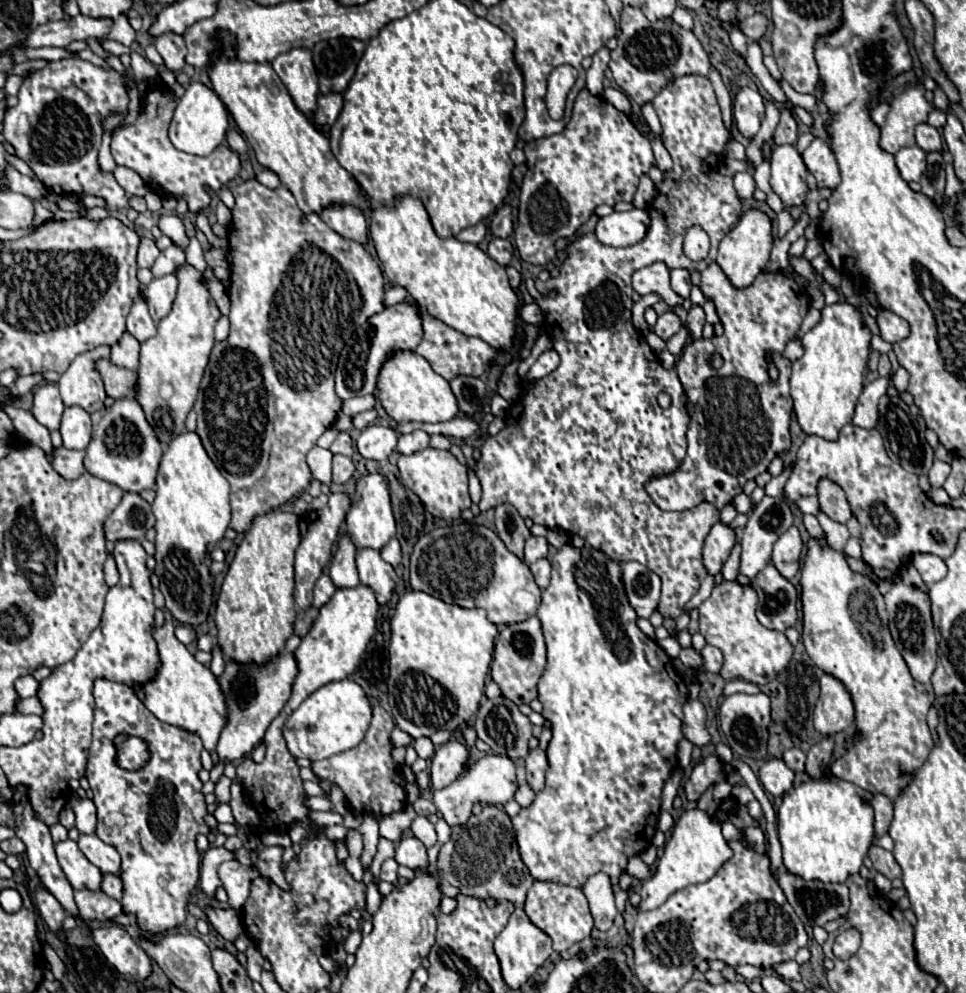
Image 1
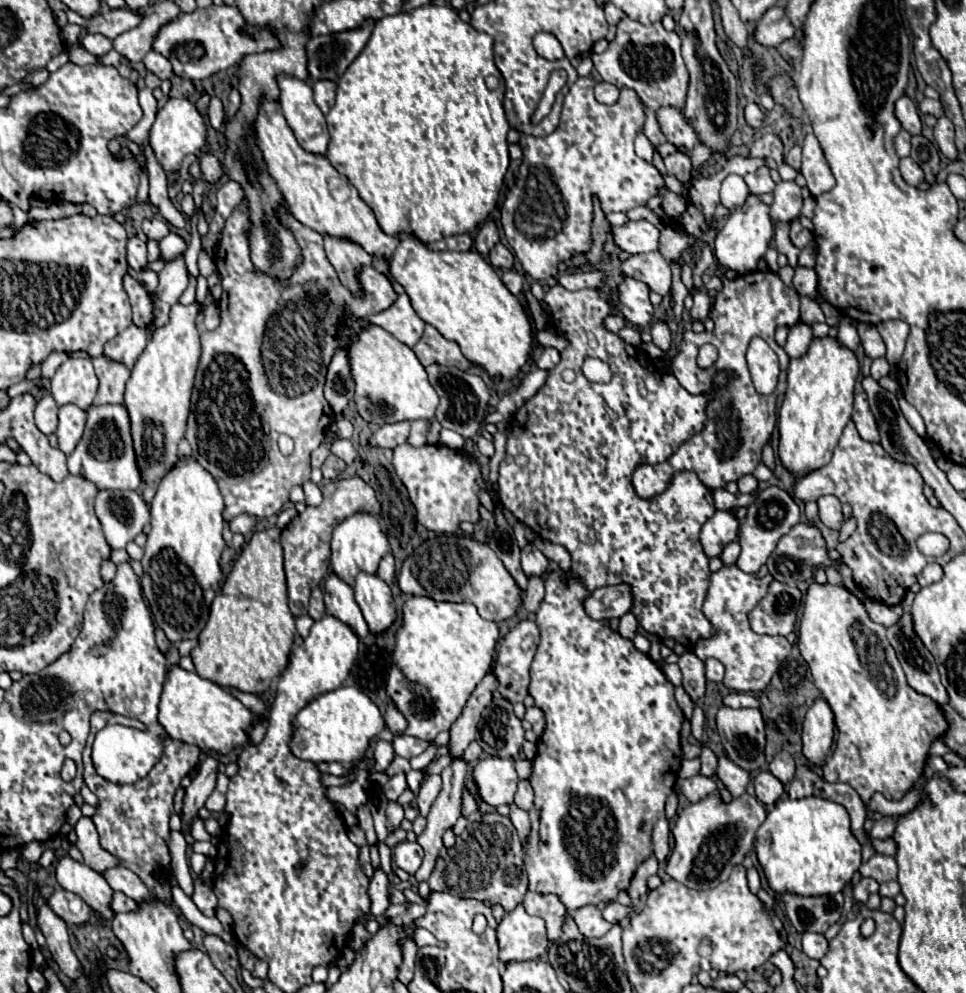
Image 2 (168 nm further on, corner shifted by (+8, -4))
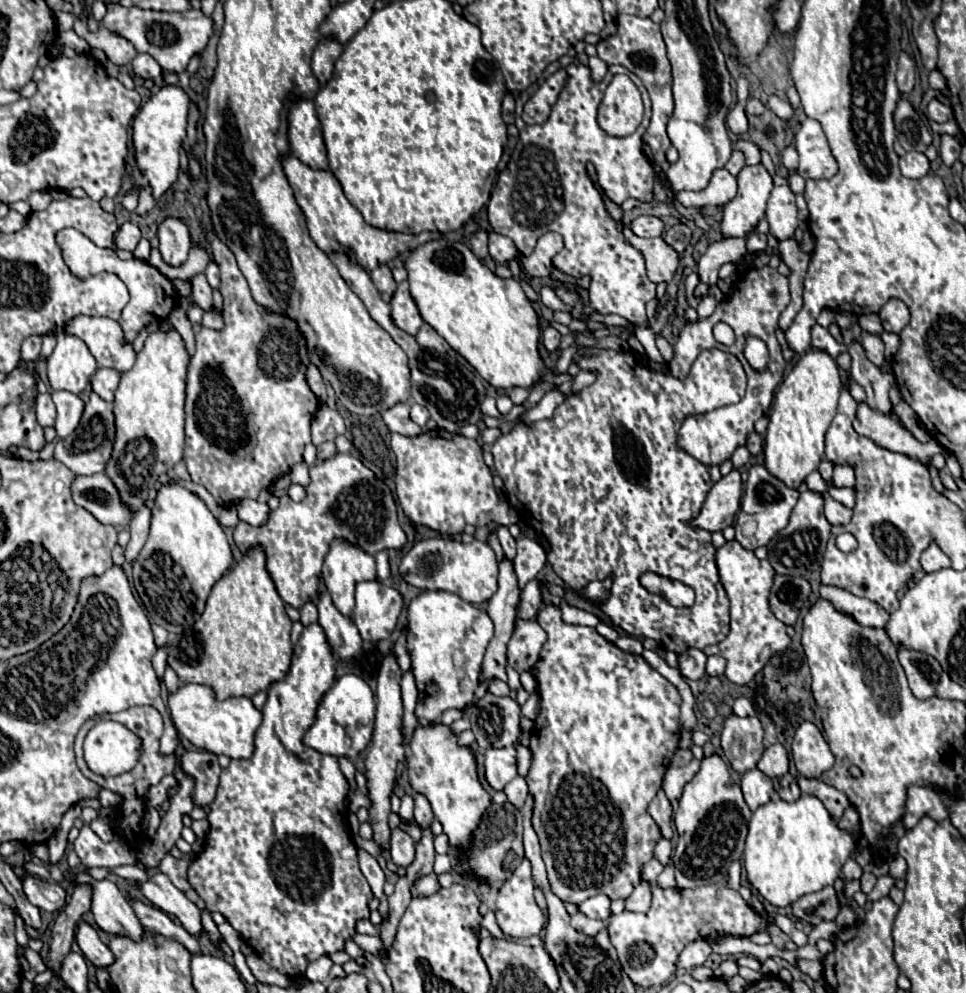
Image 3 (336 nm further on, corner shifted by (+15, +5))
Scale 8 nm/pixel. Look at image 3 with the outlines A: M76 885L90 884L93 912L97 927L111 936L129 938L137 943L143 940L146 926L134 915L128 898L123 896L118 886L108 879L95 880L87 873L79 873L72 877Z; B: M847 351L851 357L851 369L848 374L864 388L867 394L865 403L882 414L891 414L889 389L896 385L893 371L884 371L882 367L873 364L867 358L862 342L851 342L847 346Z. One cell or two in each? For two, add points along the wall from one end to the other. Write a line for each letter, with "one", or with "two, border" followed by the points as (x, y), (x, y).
A: one
B: one

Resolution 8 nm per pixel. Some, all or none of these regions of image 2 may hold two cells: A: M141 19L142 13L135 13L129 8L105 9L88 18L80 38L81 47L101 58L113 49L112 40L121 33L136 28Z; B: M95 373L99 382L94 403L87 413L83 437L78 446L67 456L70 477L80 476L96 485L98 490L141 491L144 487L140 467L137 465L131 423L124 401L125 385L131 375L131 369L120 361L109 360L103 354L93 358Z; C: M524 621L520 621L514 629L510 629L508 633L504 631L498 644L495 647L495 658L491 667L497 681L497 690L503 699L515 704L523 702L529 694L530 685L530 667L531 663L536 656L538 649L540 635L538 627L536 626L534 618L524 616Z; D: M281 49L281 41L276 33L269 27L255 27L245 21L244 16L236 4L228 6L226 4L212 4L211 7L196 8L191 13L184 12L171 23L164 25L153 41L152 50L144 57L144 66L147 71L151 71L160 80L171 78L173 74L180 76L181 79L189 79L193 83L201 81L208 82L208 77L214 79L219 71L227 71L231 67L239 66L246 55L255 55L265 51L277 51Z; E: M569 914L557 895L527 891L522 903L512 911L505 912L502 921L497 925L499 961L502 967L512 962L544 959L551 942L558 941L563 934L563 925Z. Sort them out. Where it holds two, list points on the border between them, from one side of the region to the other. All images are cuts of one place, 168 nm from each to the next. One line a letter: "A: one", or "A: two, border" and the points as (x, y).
A: two, border (84, 33), (103, 34), (111, 40)
B: two, border (122, 404), (106, 403), (93, 405)
C: one
D: two, border (152, 50), (159, 52), (170, 63), (173, 73)
E: two, border (522, 904), (528, 913), (539, 916), (544, 921), (544, 928), (550, 942)

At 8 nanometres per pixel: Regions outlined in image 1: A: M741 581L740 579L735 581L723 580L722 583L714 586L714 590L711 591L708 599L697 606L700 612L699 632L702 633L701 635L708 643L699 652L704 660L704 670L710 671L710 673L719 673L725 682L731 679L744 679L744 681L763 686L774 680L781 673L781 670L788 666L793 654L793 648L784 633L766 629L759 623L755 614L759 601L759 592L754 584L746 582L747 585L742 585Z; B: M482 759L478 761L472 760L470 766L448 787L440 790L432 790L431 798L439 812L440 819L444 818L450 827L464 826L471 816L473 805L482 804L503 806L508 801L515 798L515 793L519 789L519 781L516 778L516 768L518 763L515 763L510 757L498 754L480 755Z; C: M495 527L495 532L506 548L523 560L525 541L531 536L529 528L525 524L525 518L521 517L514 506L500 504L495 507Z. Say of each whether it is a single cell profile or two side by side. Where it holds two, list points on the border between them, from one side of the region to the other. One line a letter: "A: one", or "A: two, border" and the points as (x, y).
A: two, border (708, 644), (713, 644), (723, 656), (719, 672)
B: one
C: one

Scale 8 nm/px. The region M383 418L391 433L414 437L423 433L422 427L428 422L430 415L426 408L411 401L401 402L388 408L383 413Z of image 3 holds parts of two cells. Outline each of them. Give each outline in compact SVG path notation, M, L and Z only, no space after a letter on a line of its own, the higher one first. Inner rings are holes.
M415 401L410 402L410 417L419 427L425 426L430 419L429 412L426 411L426 408L421 407Z
M401 402L388 408L383 413L384 424L391 433L398 433L402 436L419 436L423 433L422 427L413 422L410 417L410 402Z

